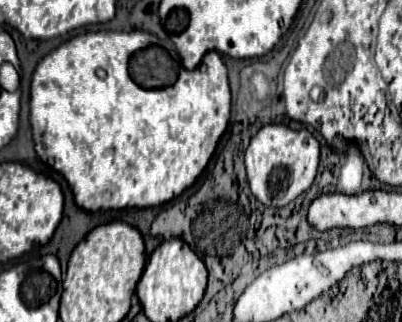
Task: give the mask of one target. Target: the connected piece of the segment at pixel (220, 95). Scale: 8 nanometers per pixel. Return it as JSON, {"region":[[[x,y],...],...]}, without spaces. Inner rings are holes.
{"region":[[[97,31],[97,33],[83,33],[73,37],[71,41],[63,43],[55,51],[51,51],[47,57],[43,57],[33,73],[31,83],[31,129],[35,139],[35,151],[42,162],[47,163],[52,170],[63,173],[69,187],[75,193],[75,203],[87,211],[99,211],[99,209],[125,209],[125,207],[157,207],[161,203],[171,201],[173,197],[181,195],[187,187],[195,183],[195,179],[205,172],[205,165],[214,156],[217,143],[221,135],[227,129],[229,123],[229,111],[231,111],[231,91],[227,81],[227,67],[222,56],[215,51],[209,51],[201,65],[193,71],[181,69],[179,79],[171,87],[163,87],[161,91],[141,91],[137,83],[131,81],[127,71],[127,61],[130,60],[135,51],[145,49],[151,45],[161,44],[159,37],[143,31],[131,31],[131,33],[119,33],[119,31]]]}

